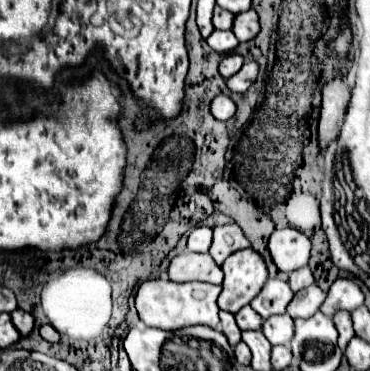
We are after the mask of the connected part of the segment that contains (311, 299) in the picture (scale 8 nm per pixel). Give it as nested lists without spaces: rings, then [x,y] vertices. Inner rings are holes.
[[[311,285],[311,287],[295,293],[293,301],[287,307],[287,313],[293,319],[297,319],[297,317],[311,317],[313,313],[319,311],[323,301],[325,301],[325,291],[321,291],[317,285]]]

